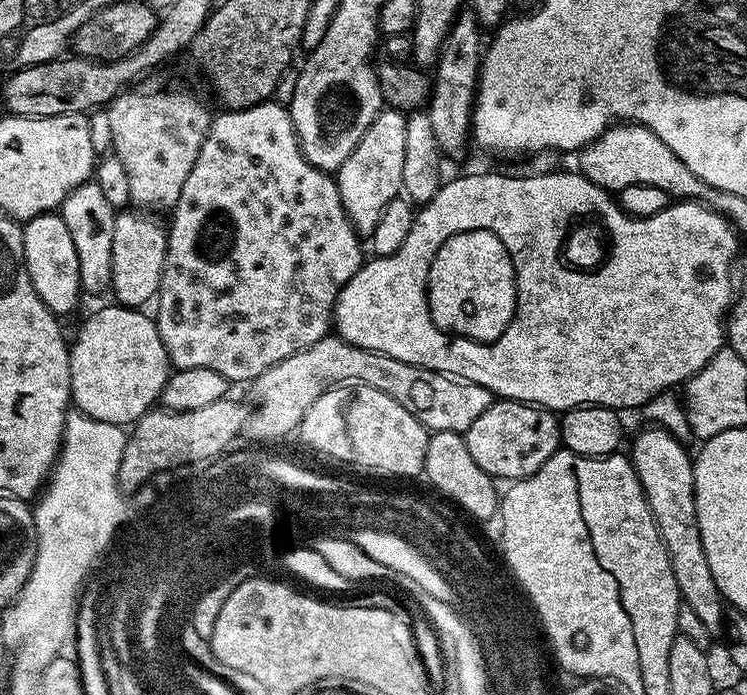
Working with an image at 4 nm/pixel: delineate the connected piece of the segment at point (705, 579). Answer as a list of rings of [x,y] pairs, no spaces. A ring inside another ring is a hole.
[[[646,427],[644,433],[632,444],[630,459],[636,468],[640,485],[652,511],[652,517],[660,531],[662,542],[668,551],[670,566],[674,570],[674,582],[678,582],[681,601],[688,603],[695,614],[706,624],[711,634],[718,633],[726,624],[726,601],[714,582],[710,562],[706,562],[706,550],[702,550],[702,534],[698,530],[696,495],[694,494],[693,457],[683,443],[664,428]]]

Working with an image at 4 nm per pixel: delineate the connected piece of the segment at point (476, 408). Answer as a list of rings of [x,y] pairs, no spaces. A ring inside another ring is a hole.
[[[329,334],[323,336],[314,346],[310,346],[304,352],[294,354],[282,362],[278,362],[270,370],[266,370],[257,380],[251,381],[252,396],[260,403],[260,413],[256,420],[260,423],[260,432],[264,436],[284,436],[287,432],[295,433],[299,429],[302,418],[322,394],[326,394],[331,388],[348,386],[353,384],[365,384],[374,386],[374,390],[382,390],[382,394],[390,394],[394,402],[401,404],[418,422],[433,433],[442,431],[454,431],[465,433],[470,426],[474,426],[475,420],[482,418],[482,414],[494,402],[494,394],[486,390],[480,384],[469,380],[445,376],[442,372],[435,372],[429,368],[419,368],[406,362],[398,362],[398,358],[390,358],[381,352],[371,352],[365,348],[359,348],[353,344],[341,340],[339,335]]]

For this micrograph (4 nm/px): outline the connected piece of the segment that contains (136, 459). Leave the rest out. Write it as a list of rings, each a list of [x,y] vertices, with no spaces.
[[[232,398],[210,402],[210,406],[202,406],[202,410],[156,411],[145,412],[131,425],[121,458],[124,468],[128,468],[128,464],[148,464],[148,472],[157,476],[158,473],[167,472],[177,466],[207,462],[233,447],[232,439],[239,434],[240,427],[244,424],[244,408],[235,404]]]

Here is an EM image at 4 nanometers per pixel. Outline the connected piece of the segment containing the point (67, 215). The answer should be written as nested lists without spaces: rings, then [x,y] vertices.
[[[94,182],[80,184],[62,201],[58,214],[70,230],[74,241],[74,250],[78,254],[78,274],[80,286],[85,293],[96,296],[99,292],[107,293],[112,287],[112,255],[114,254],[114,222],[118,212],[112,208],[102,190]]]

